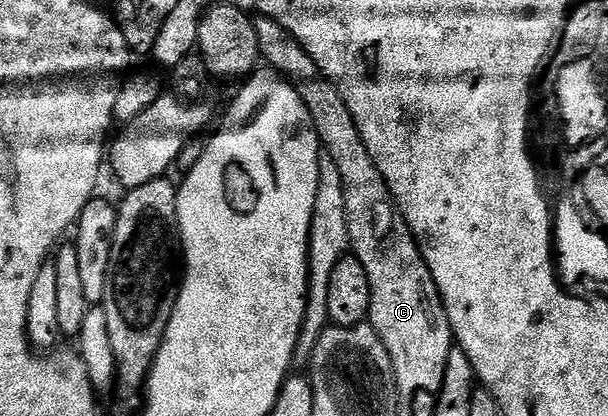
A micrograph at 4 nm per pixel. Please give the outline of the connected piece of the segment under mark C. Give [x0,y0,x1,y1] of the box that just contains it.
[254,16,455,398]

